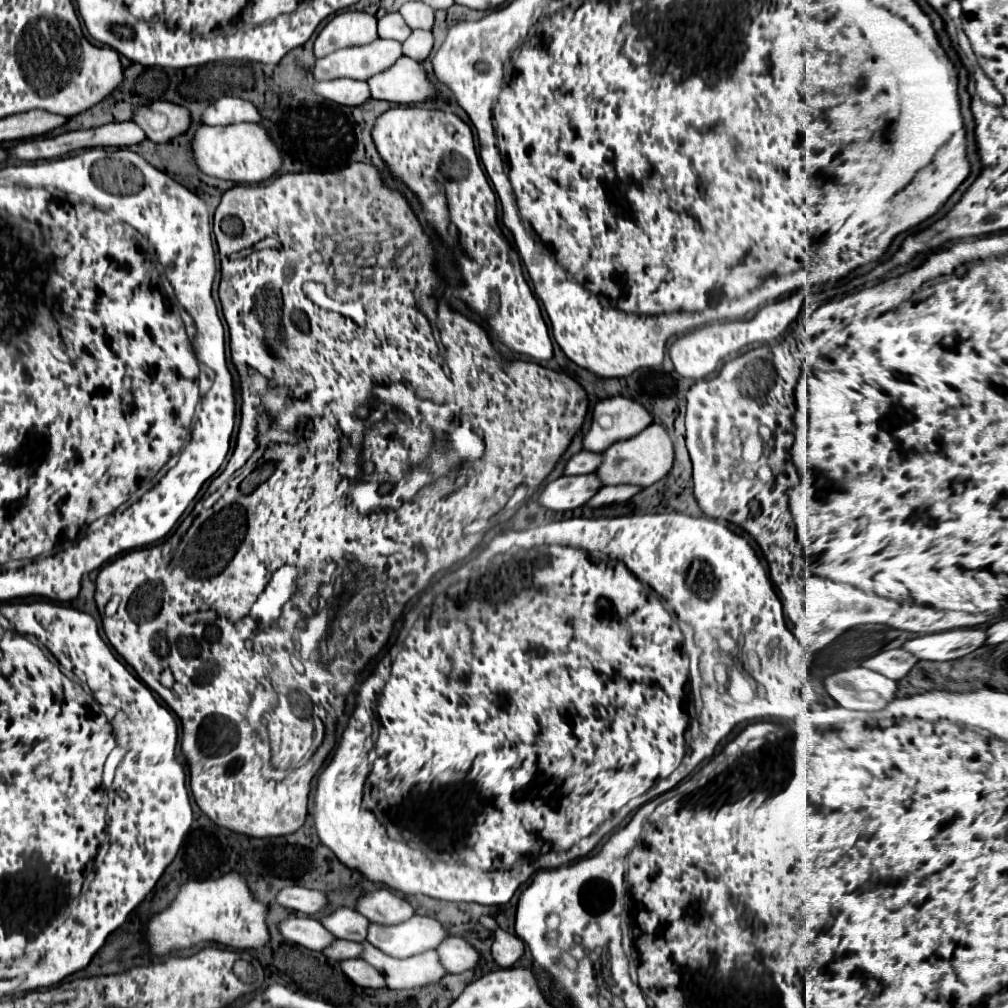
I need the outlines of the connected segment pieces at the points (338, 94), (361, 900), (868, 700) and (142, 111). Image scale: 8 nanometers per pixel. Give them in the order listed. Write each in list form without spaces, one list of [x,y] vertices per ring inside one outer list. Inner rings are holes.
[[[330,79],[330,81],[316,81],[312,91],[324,99],[336,101],[340,105],[362,105],[370,93],[366,81],[356,79]]]
[[[384,887],[362,893],[356,899],[354,909],[358,913],[362,913],[368,921],[376,921],[382,925],[400,923],[400,921],[406,921],[406,917],[414,915],[414,909],[410,907],[410,903],[404,897],[400,897],[398,893],[384,889]]]
[[[864,667],[832,673],[824,687],[840,707],[854,711],[880,711],[896,697],[896,681]]]
[[[156,101],[152,105],[136,107],[132,113],[132,121],[142,127],[142,131],[148,135],[150,141],[166,143],[168,139],[188,129],[190,115],[180,105],[168,101]]]

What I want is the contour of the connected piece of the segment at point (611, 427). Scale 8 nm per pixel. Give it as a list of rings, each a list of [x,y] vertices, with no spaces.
[[[608,397],[596,403],[592,425],[582,439],[582,449],[602,453],[608,445],[638,435],[652,423],[650,413],[626,397]]]

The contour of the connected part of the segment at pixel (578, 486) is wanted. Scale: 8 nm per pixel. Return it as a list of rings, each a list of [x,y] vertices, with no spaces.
[[[576,475],[576,477],[558,477],[556,481],[550,481],[540,497],[538,503],[550,511],[568,511],[582,507],[588,497],[592,497],[600,489],[600,481],[596,481],[596,475]]]

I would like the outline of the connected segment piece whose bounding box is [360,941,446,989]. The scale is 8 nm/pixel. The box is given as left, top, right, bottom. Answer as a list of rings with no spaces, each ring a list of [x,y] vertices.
[[[362,941],[362,959],[370,963],[386,979],[388,989],[412,989],[422,987],[434,981],[440,981],[446,975],[446,969],[440,965],[436,951],[424,951],[406,959],[396,959],[368,941]]]

